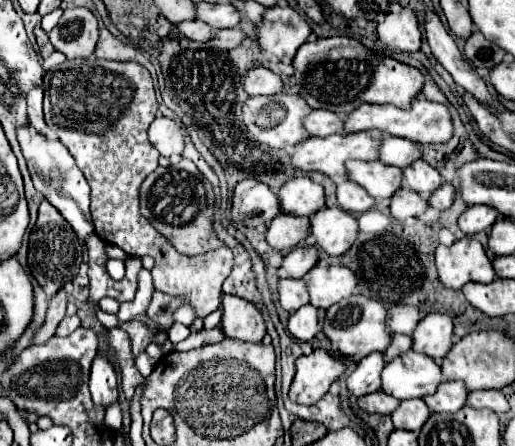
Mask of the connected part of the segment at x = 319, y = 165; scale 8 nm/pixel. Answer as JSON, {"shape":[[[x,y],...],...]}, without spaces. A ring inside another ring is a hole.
{"shape":[[[363,131],[363,133],[349,133],[349,135],[329,135],[329,137],[309,137],[295,147],[295,155],[291,157],[293,167],[301,171],[319,171],[329,177],[345,177],[347,167],[345,161],[349,159],[377,159],[379,147],[383,143],[381,131]]]}

